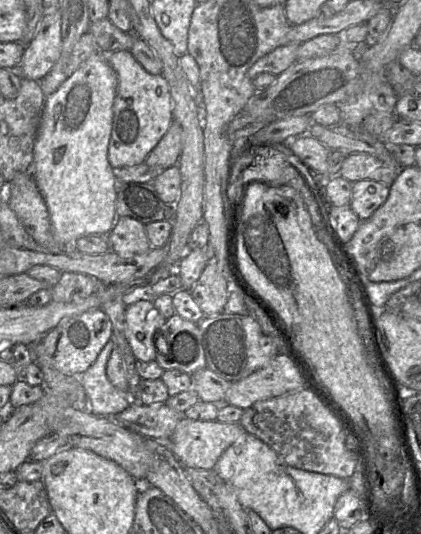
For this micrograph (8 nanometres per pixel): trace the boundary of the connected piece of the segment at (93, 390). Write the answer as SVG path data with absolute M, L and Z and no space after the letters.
M110 339L95 362L84 373L78 375L78 381L86 393L86 410L97 416L115 416L131 403L135 403L128 393L113 387L106 376L106 364L115 347L115 343Z

